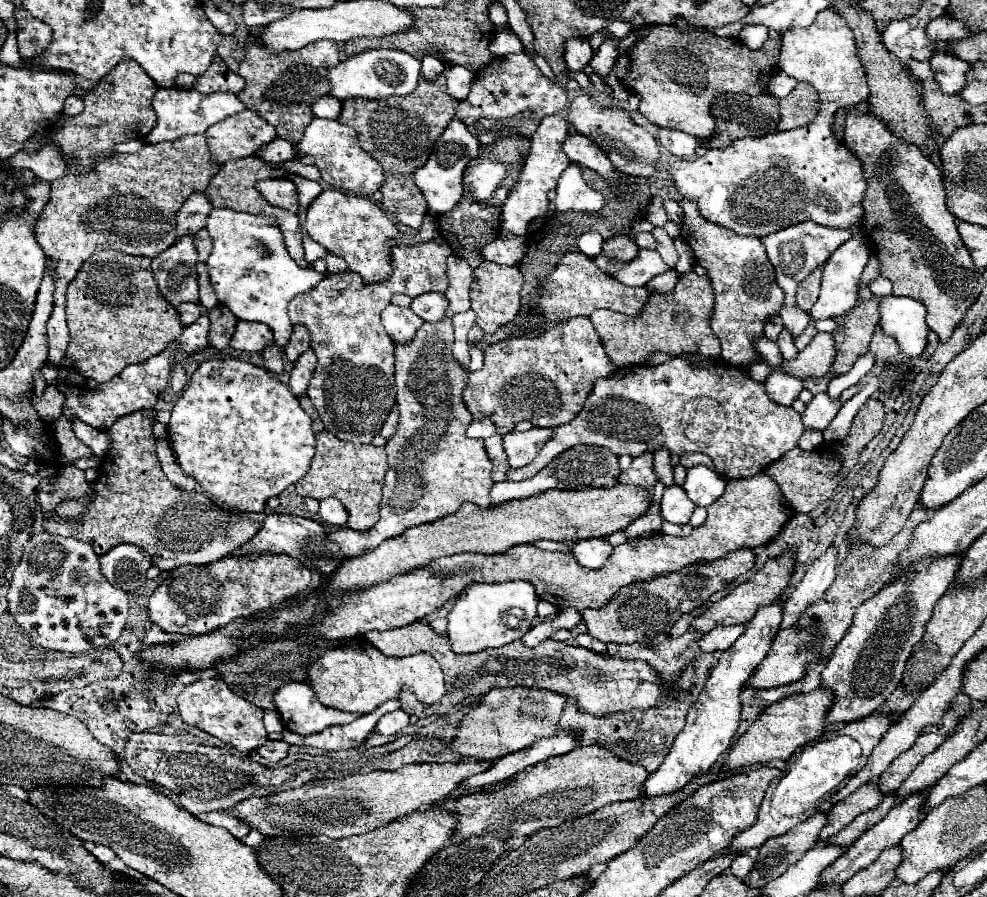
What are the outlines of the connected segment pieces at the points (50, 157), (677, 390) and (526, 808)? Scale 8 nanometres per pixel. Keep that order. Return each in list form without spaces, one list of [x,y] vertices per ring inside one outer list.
[[[48,141],[44,147],[40,147],[38,151],[32,151],[32,153],[18,151],[14,155],[14,159],[10,159],[8,163],[10,163],[10,167],[16,167],[16,169],[30,169],[36,177],[40,177],[48,183],[52,183],[54,179],[58,179],[66,173],[66,163],[54,141]]]
[[[674,357],[664,365],[648,367],[648,365],[626,365],[616,371],[612,379],[602,379],[596,383],[592,397],[584,403],[584,409],[572,423],[556,427],[556,439],[550,439],[536,459],[520,469],[510,469],[508,479],[510,481],[524,481],[534,477],[542,467],[546,467],[556,455],[562,451],[584,443],[584,445],[600,445],[610,449],[612,453],[638,457],[644,451],[656,451],[658,447],[666,447],[670,453],[682,455],[682,453],[706,453],[718,475],[724,479],[746,479],[762,473],[770,463],[778,461],[786,451],[798,447],[798,439],[804,433],[802,417],[792,407],[780,407],[772,403],[772,399],[766,395],[764,385],[756,383],[748,377],[746,371],[740,371],[738,367],[732,367],[730,363],[718,363],[716,367],[690,367],[690,363],[684,363],[684,359]]]
[[[576,747],[568,755],[548,759],[536,767],[528,767],[508,783],[502,791],[486,791],[456,799],[452,807],[460,811],[460,827],[456,827],[454,843],[472,835],[480,835],[492,827],[512,827],[512,837],[532,835],[544,827],[556,827],[564,821],[588,815],[608,803],[636,799],[644,791],[648,771],[642,765],[628,763],[602,747]]]

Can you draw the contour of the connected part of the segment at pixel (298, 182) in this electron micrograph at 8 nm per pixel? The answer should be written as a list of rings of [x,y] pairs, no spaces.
[[[294,175],[290,179],[298,189],[298,219],[306,219],[306,211],[308,211],[310,203],[322,193],[322,187],[320,187],[320,183],[308,181],[308,179],[298,177],[298,175]]]

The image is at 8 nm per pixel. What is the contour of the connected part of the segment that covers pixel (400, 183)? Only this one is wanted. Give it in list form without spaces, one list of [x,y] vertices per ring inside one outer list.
[[[420,75],[416,91],[406,97],[388,97],[388,99],[346,99],[342,101],[342,111],[338,121],[350,125],[358,133],[360,147],[370,153],[384,169],[382,207],[402,225],[410,229],[420,229],[428,213],[426,199],[414,183],[414,171],[422,167],[438,141],[438,135],[446,129],[454,117],[458,99],[450,97],[446,89],[446,77],[438,75],[436,79],[426,79]]]

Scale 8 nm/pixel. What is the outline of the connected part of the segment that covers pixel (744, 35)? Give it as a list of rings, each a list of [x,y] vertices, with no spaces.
[[[746,25],[740,33],[740,39],[752,49],[760,49],[766,37],[768,37],[768,29],[764,29],[762,25]]]

